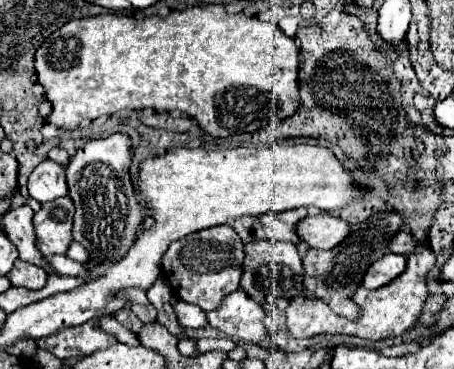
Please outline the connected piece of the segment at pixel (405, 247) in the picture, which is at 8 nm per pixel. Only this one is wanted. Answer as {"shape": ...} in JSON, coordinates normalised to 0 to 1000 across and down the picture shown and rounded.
{"shape":[[[874,626],[870,637],[866,637],[866,648],[861,648],[861,659],[857,659],[857,680],[861,686],[888,686],[888,691],[896,691],[896,686],[905,686],[914,675],[914,653],[910,653],[910,642],[896,631],[896,626]]]}

